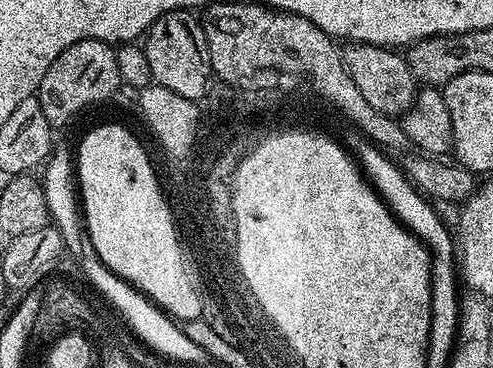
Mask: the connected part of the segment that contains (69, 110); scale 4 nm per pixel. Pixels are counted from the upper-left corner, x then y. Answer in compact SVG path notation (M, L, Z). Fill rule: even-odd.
M81 39L63 50L63 53L59 54L55 62L48 67L43 76L43 82L38 88L37 97L49 124L60 128L85 108L111 97L117 88L120 89L120 86L121 78L118 72L116 51L112 45L106 44L103 40Z

